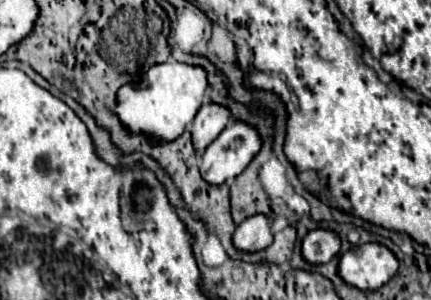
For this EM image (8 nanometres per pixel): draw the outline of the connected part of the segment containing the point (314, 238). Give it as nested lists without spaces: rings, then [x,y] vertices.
[[[316,229],[310,231],[302,241],[302,257],[310,265],[328,263],[332,257],[338,255],[338,251],[340,251],[340,239],[332,231]]]

